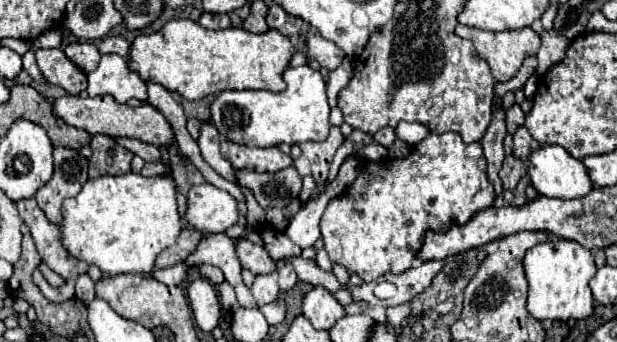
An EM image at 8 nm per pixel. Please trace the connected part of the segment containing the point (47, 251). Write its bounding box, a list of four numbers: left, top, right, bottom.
[17,197,87,303]

